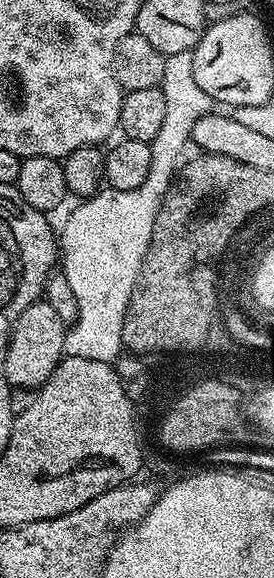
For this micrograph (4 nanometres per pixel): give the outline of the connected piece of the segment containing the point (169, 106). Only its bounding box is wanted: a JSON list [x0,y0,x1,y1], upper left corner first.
[60,51,212,363]

